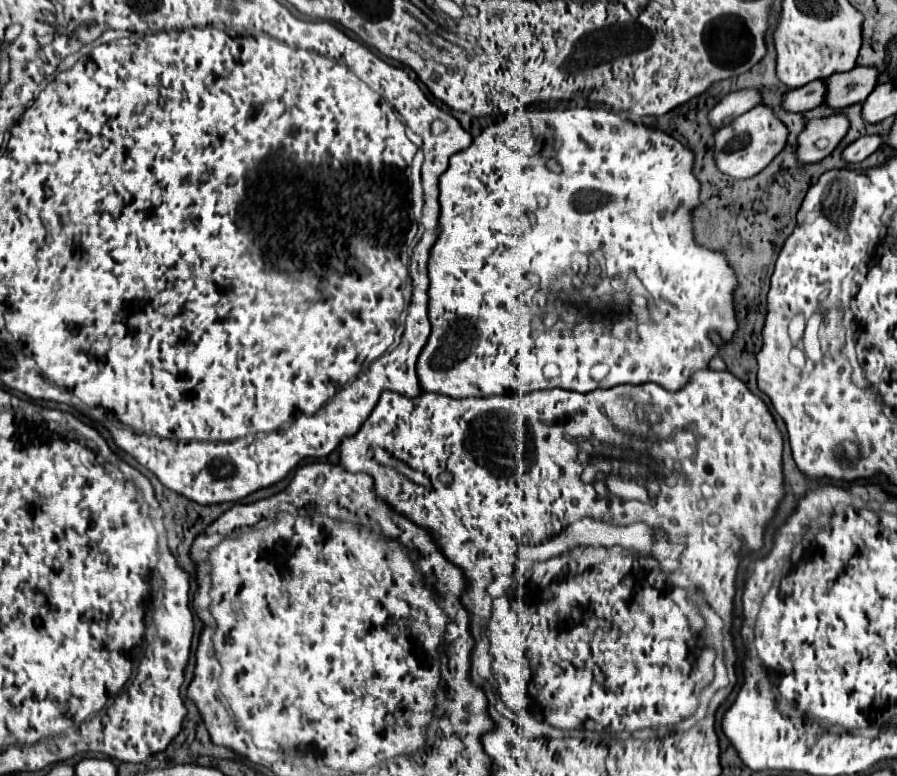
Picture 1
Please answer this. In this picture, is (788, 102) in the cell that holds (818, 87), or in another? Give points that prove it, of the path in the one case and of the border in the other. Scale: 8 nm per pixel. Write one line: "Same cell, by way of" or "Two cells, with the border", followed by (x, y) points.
Same cell, by way of (812, 87)

